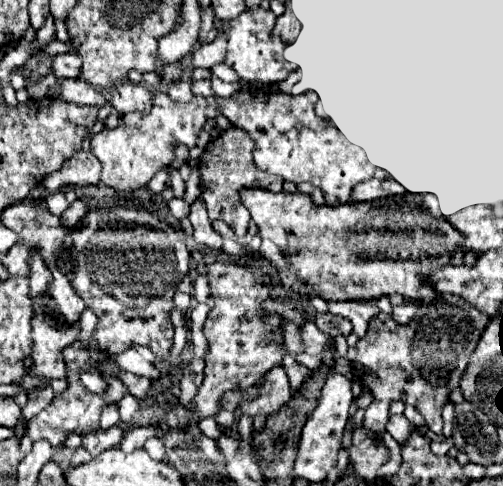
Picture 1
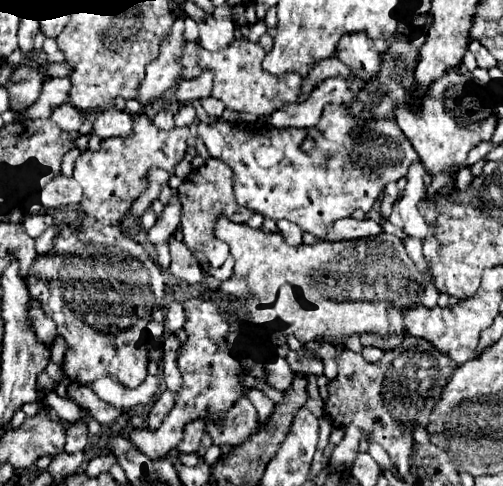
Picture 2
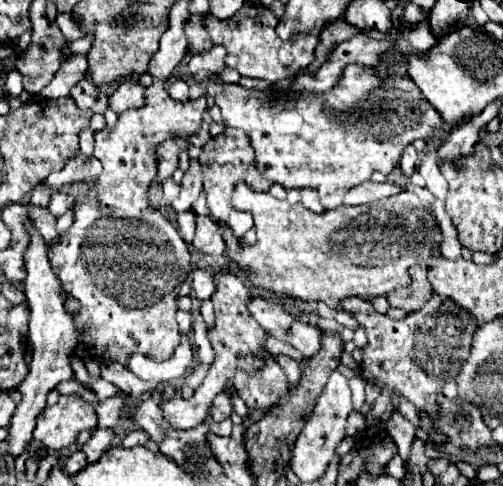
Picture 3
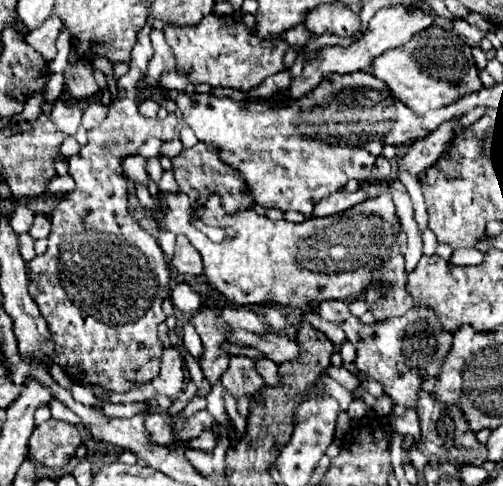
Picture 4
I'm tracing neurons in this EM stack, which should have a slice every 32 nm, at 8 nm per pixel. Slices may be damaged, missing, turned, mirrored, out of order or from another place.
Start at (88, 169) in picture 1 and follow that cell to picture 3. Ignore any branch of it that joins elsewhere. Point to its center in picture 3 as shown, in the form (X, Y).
(82, 168)

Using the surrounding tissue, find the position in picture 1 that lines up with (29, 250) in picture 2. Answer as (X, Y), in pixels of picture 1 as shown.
(52, 229)

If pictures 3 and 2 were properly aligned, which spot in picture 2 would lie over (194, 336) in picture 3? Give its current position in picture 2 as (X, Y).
(165, 365)

